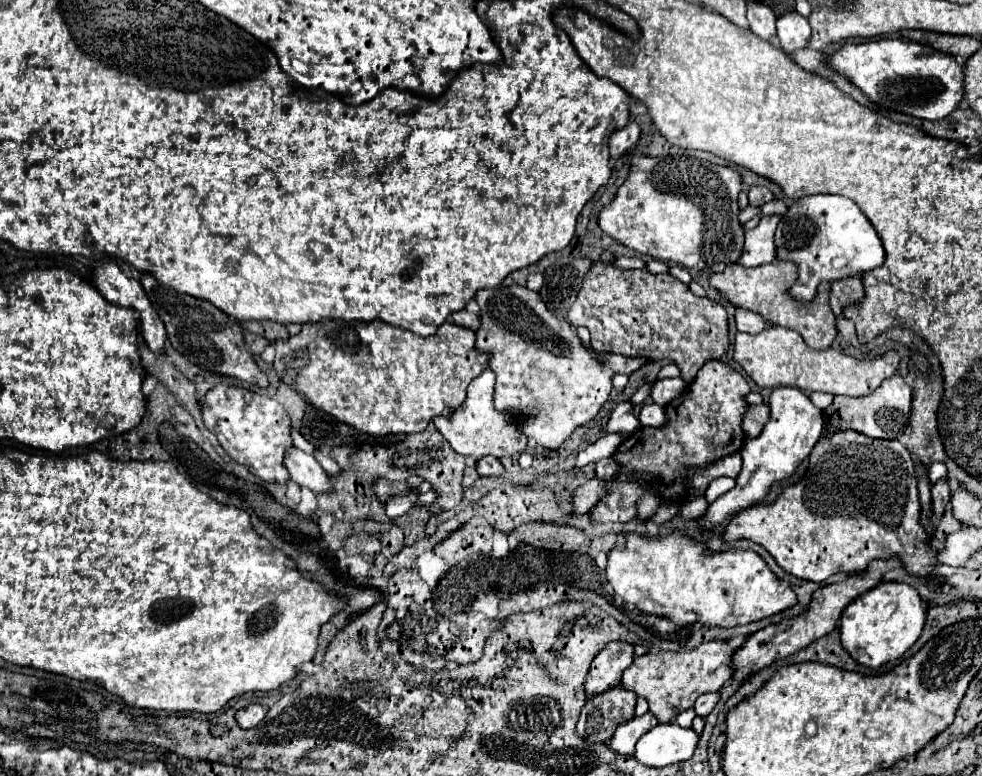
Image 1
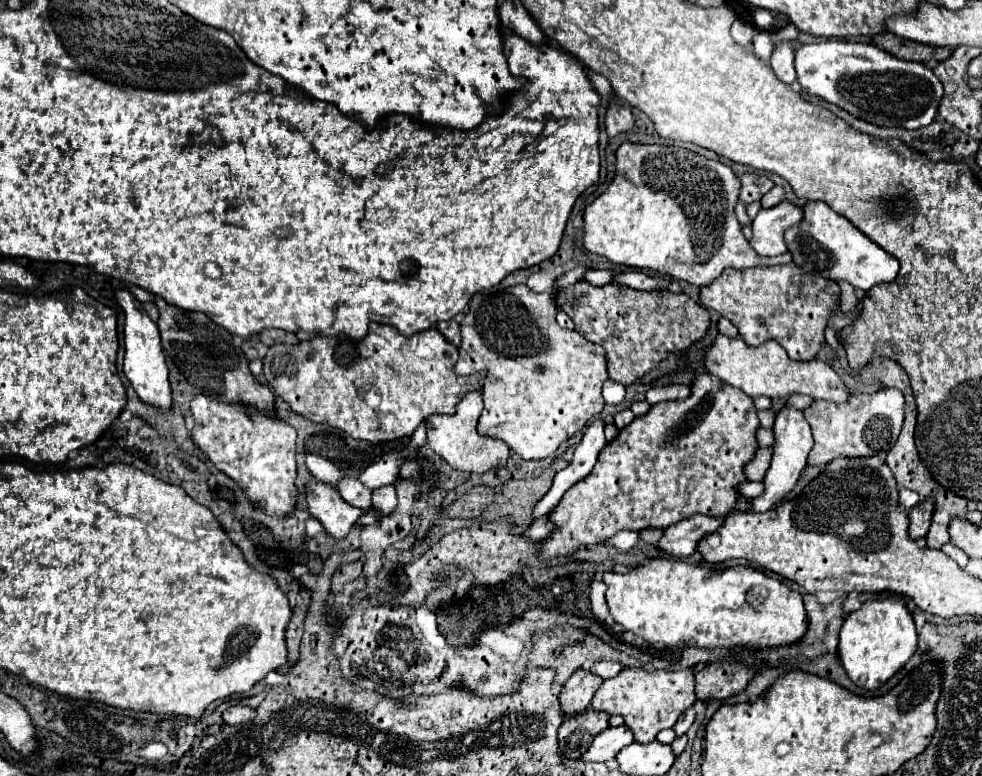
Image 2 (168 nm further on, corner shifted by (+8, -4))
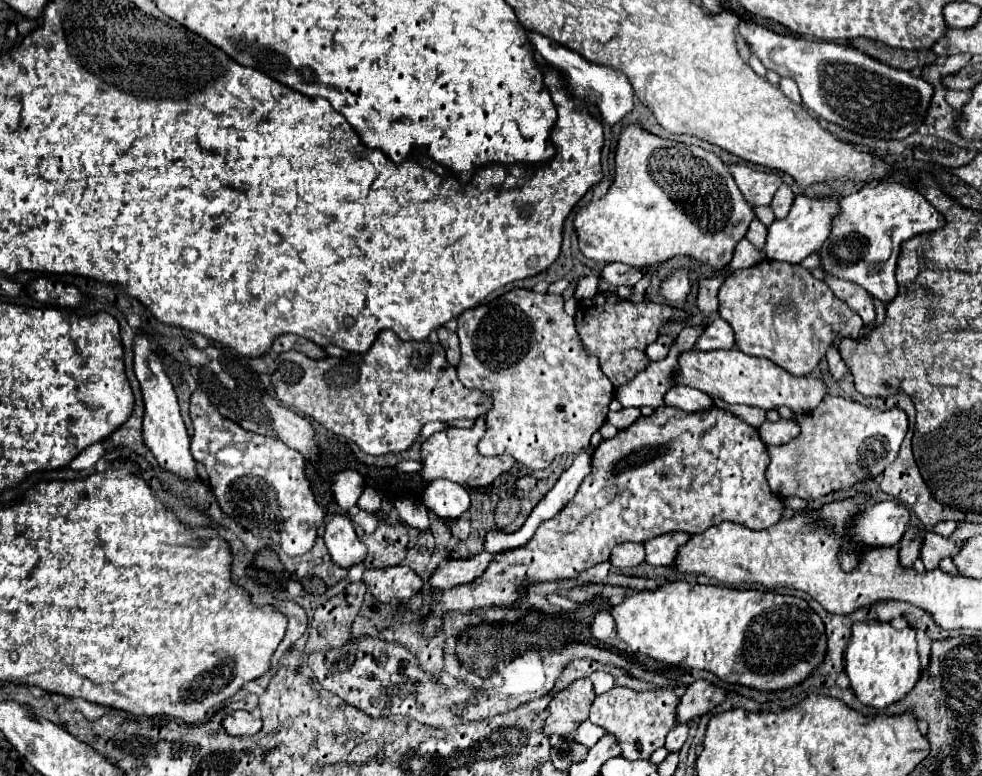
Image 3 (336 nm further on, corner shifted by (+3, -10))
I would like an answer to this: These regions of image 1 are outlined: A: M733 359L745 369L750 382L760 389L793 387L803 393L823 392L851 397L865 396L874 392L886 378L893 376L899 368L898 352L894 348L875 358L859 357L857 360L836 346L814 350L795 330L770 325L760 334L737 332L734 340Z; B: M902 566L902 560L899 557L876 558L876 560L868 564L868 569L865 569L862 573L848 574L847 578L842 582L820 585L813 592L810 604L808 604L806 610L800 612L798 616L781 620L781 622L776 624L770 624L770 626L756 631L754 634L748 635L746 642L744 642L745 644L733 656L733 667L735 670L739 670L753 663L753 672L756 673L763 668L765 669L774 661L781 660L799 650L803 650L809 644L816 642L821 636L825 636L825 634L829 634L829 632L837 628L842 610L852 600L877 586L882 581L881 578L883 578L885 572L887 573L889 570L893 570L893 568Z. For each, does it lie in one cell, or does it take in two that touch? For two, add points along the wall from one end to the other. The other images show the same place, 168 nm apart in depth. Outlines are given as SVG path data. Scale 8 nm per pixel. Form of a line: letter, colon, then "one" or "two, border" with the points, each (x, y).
A: one
B: one

